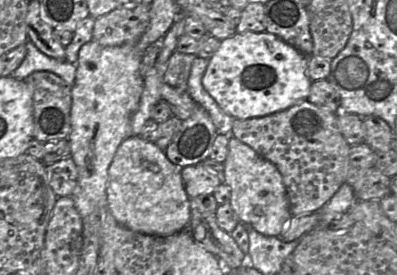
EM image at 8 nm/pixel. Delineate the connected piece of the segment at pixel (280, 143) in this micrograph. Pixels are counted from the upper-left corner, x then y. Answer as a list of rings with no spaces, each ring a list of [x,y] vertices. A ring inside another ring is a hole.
[[[308,100],[270,115],[235,119],[231,136],[277,167],[286,187],[292,216],[319,211],[346,182],[351,145],[339,131],[337,114]]]

